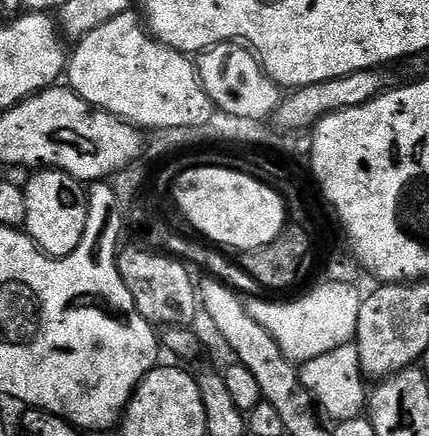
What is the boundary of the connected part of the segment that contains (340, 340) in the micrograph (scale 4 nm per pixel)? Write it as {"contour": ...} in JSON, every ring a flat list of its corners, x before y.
{"contour":[[323,282,296,302,256,301,253,313,255,319,266,326,273,340,281,344,281,352,285,352,287,359,302,364,354,339,361,301,361,294,357,290,349,283]]}

